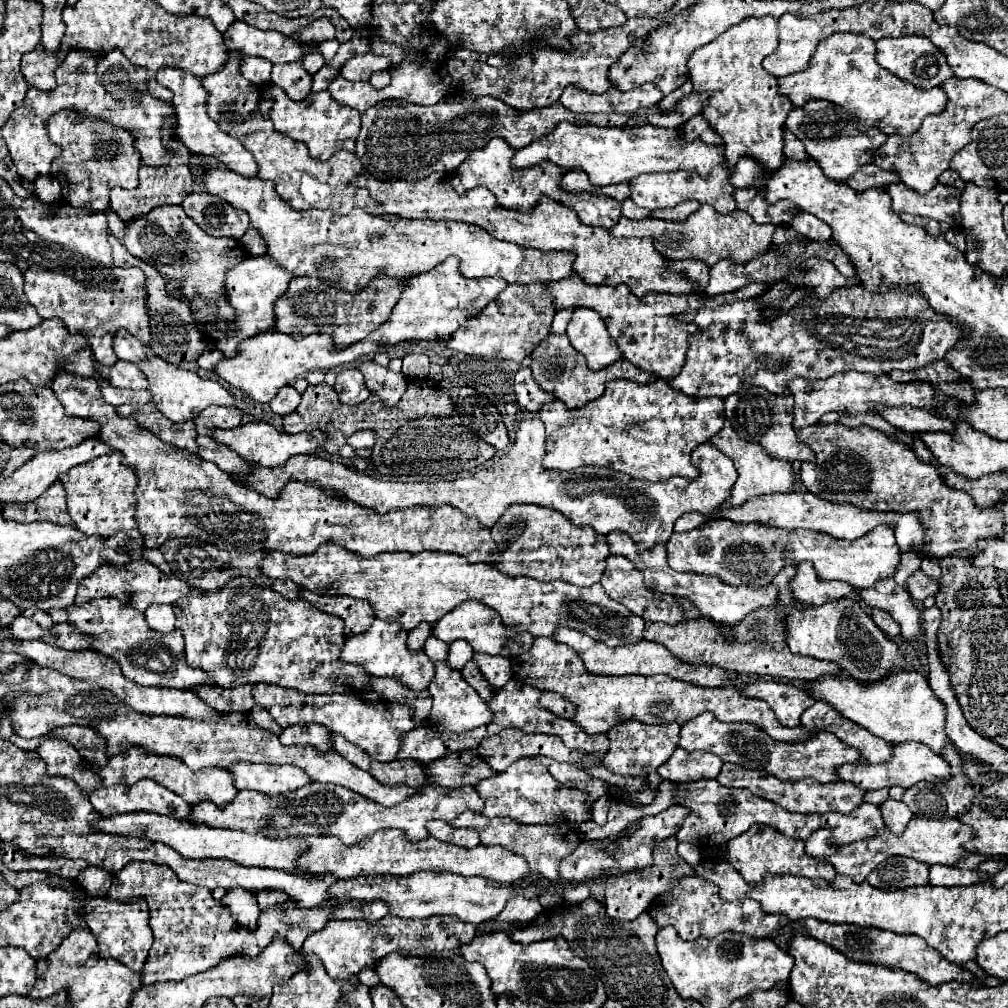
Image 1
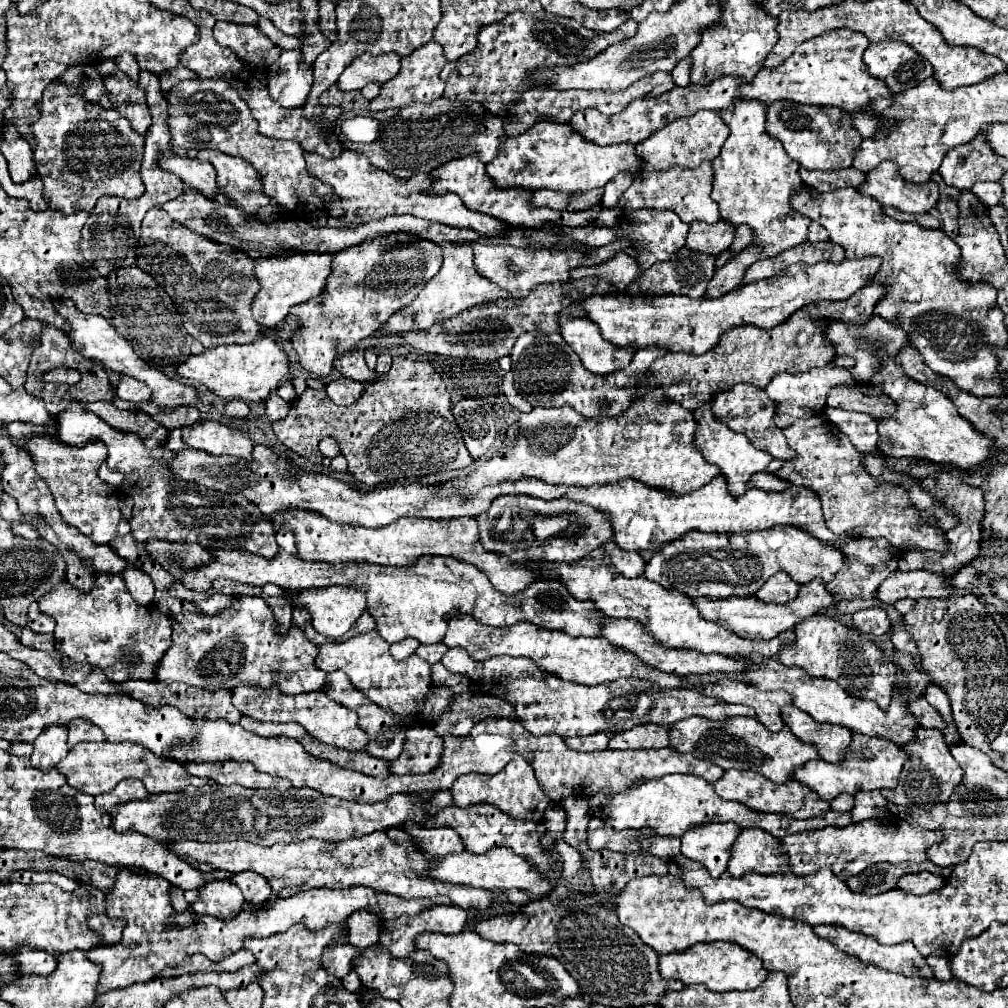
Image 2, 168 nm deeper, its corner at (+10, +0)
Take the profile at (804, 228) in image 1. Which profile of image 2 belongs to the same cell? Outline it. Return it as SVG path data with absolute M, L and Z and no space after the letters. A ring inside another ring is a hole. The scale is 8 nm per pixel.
M818 223L810 225L810 229L808 229L808 241L816 243L816 241L828 241L828 239L830 237L828 237L828 233L826 233L826 229L822 225L818 225Z

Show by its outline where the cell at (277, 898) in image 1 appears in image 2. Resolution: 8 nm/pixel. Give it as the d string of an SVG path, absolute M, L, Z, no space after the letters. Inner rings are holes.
M254 871L234 873L230 877L230 881L240 887L244 899L250 901L250 903L262 903L262 901L266 901L268 897L274 895L272 889L270 889L270 885L268 885L268 881L262 875L254 873Z

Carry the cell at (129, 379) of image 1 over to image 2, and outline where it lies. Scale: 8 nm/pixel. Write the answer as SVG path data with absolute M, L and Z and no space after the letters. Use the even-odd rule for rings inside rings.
M122 377L122 381L116 387L116 395L120 399L134 401L134 403L144 403L152 399L152 391L148 389L148 385L144 385L142 381L130 379L130 377Z

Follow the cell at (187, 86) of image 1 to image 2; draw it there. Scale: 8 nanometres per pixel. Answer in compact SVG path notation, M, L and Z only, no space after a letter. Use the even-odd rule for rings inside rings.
M208 149L200 151L198 159L214 165L220 193L234 201L234 205L244 209L246 213L256 215L262 207L272 203L272 199L262 191L258 171L248 161Z

